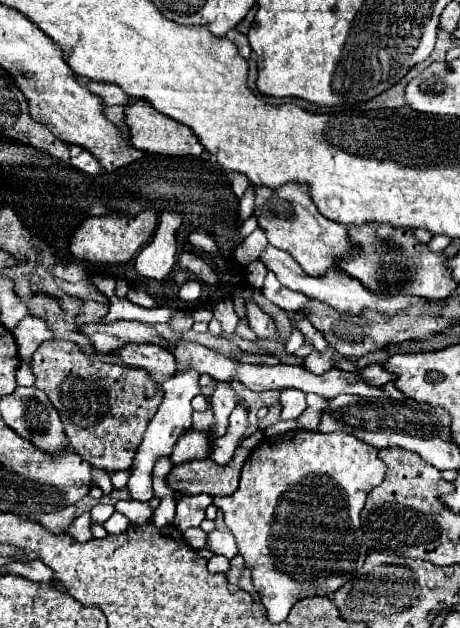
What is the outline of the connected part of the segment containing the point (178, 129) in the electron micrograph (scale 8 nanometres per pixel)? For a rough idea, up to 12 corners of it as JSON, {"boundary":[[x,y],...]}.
{"boundary":[[137,101],[131,143],[147,153],[201,157],[195,133]]}

